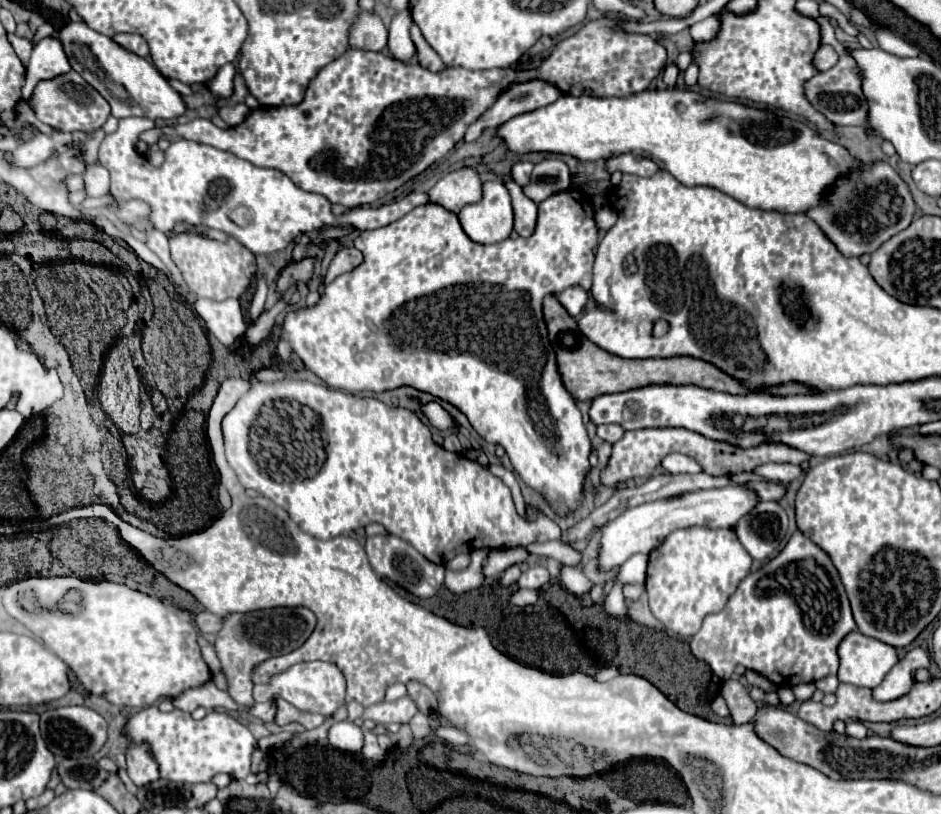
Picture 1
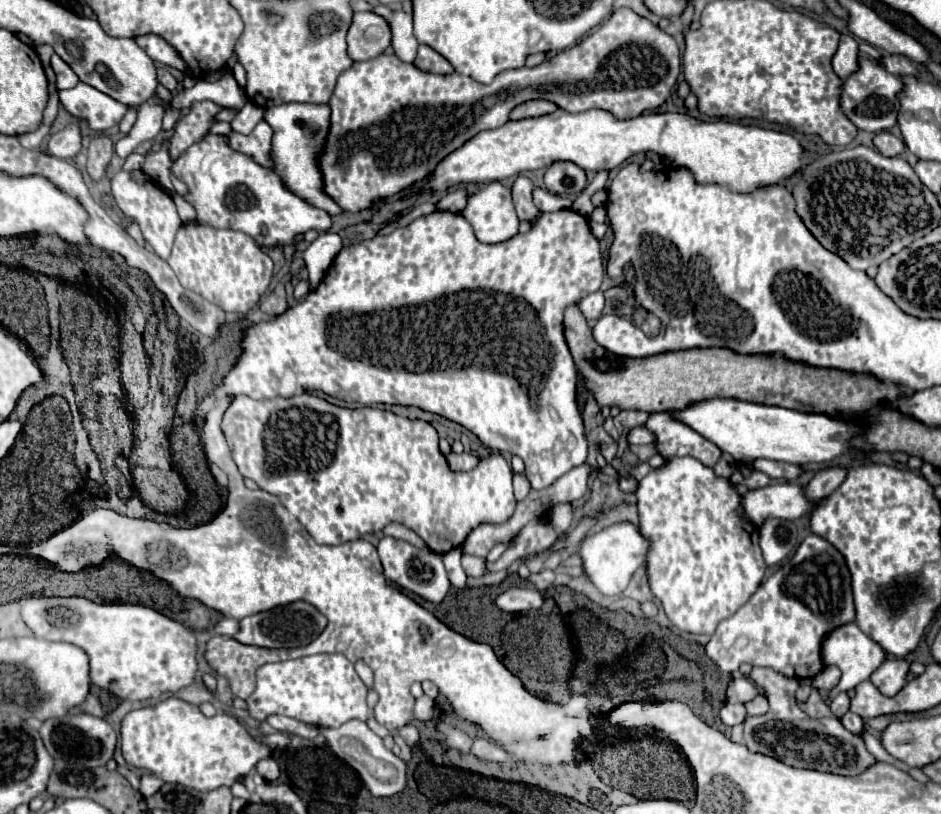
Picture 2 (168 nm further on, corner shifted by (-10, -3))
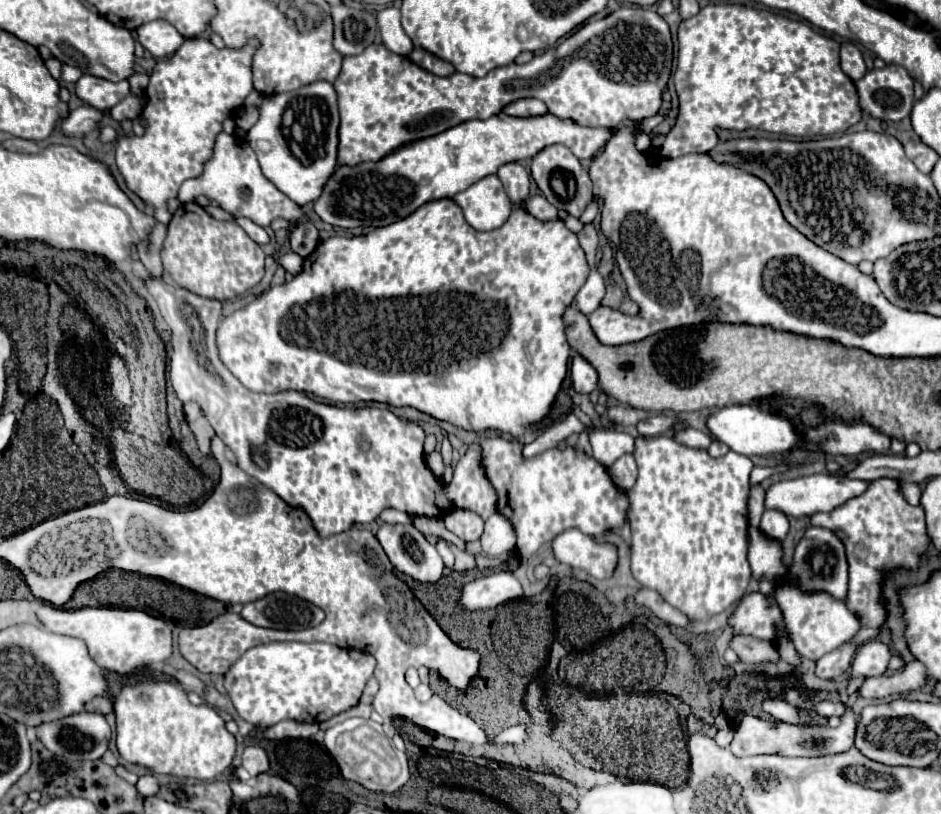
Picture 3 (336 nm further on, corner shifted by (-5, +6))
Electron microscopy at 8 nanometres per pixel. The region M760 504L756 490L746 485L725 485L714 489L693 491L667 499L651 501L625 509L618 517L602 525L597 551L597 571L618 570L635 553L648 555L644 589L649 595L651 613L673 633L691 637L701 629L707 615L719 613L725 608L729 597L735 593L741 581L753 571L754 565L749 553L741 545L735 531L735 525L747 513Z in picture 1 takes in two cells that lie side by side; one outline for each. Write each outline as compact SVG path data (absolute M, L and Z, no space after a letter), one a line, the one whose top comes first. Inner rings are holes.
M725 485L714 489L693 491L667 499L651 501L625 509L618 517L602 525L597 551L597 571L618 570L635 553L651 554L651 551L672 531L694 526L710 528L735 528L737 522L760 504L756 490L746 485Z
M694 526L672 531L668 537L648 555L649 563L647 569L644 589L645 595L649 595L651 613L673 633L679 633L683 637L691 637L701 629L702 623L707 615L719 613L725 608L729 597L735 593L741 581L753 571L754 565L749 553L741 545L735 528L710 528Z

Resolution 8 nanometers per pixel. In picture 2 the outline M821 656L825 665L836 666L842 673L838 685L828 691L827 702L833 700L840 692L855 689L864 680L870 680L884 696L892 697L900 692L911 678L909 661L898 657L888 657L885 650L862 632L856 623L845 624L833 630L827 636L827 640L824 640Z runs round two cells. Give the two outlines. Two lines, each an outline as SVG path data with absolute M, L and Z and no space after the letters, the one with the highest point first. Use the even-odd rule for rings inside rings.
M856 623L845 624L833 630L827 636L827 640L824 640L821 656L823 656L825 665L836 666L842 673L838 685L828 691L826 695L827 702L833 700L840 692L855 689L864 680L870 680L872 672L875 672L879 665L883 664L883 661L888 660L888 654L886 654L885 650L879 644L876 644L875 640L862 632Z
M888 657L888 660L883 661L883 664L872 672L870 682L884 696L892 697L903 689L909 678L911 678L909 661L898 657Z

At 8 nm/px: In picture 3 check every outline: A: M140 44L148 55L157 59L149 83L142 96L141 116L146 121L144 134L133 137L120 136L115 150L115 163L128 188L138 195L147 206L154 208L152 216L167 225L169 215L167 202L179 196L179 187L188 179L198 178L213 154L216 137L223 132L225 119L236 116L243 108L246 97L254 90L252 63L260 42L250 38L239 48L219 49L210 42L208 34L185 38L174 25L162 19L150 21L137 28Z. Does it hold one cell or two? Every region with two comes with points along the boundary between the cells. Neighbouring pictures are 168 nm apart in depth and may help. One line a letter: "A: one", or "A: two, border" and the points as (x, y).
A: two, border (185, 38), (176, 50), (157, 60)

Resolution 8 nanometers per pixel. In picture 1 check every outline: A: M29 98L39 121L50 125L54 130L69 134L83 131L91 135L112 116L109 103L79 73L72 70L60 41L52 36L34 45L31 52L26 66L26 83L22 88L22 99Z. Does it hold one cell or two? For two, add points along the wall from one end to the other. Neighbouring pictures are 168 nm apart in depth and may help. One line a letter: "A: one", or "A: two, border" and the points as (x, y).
A: two, border (72, 70), (55, 76), (52, 79), (41, 80), (34, 87), (31, 97)

